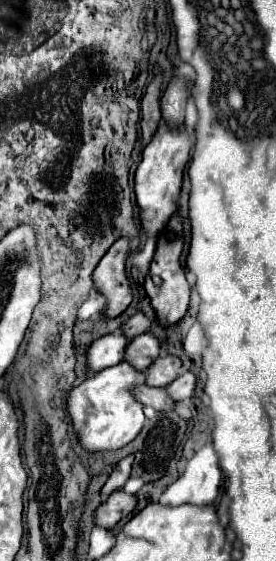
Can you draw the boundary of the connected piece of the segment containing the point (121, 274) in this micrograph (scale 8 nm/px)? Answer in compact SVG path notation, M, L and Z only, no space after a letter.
M116 241L114 247L100 259L92 273L94 289L106 297L106 317L118 317L132 301L130 281L124 269L124 247L128 253L126 241Z

